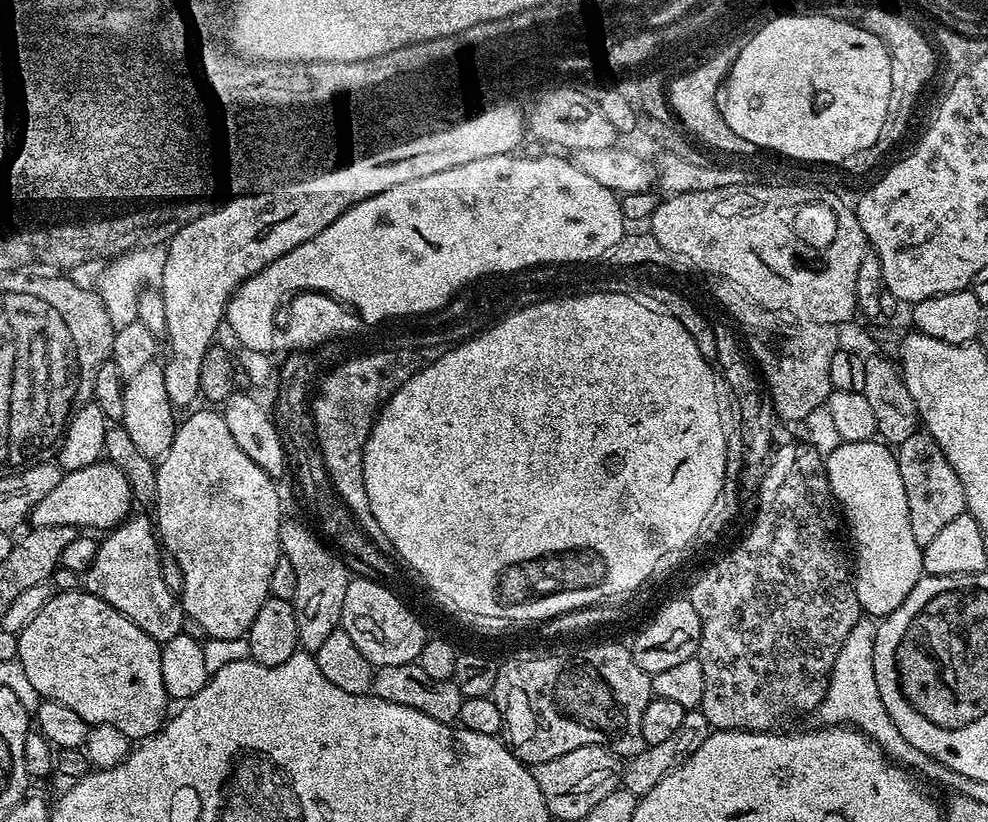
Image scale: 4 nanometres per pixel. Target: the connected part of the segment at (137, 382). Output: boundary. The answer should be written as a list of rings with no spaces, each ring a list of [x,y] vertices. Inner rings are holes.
[[[153,362],[143,367],[138,374],[123,383],[124,401],[122,402],[122,427],[128,440],[151,462],[165,456],[174,442],[178,427],[178,412],[166,394],[166,374],[164,364]]]

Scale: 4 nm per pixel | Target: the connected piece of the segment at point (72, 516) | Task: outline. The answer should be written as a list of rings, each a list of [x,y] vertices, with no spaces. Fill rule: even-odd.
[[[91,464],[82,470],[64,472],[58,486],[46,494],[32,511],[30,522],[33,527],[70,526],[74,529],[104,528],[111,530],[123,524],[133,515],[132,484],[128,476],[116,464]]]

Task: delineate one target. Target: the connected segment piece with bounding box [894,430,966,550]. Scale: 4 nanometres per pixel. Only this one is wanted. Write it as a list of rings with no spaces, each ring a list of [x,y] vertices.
[[[917,430],[906,442],[895,445],[898,474],[902,474],[902,486],[906,486],[906,506],[910,510],[910,530],[914,530],[914,542],[920,549],[929,544],[954,518],[965,515],[966,494],[962,490],[962,478],[954,474],[954,466],[946,462],[946,454],[934,442],[929,432]]]

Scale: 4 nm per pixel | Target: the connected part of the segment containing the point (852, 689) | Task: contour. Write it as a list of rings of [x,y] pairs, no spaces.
[[[862,618],[850,630],[850,634],[842,642],[842,650],[838,650],[838,658],[832,671],[826,677],[824,700],[820,704],[819,715],[824,715],[829,725],[855,728],[864,736],[869,736],[888,757],[889,761],[916,773],[920,768],[922,750],[902,738],[898,726],[894,726],[894,718],[886,714],[886,706],[882,706],[882,694],[878,694],[878,682],[874,678],[874,642],[876,641],[877,621]]]

